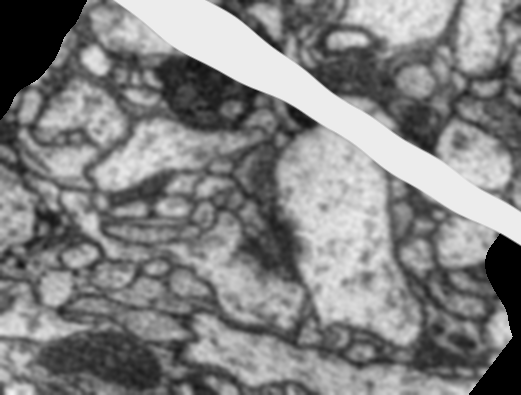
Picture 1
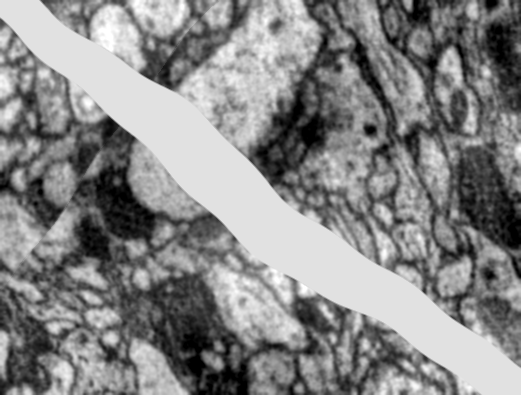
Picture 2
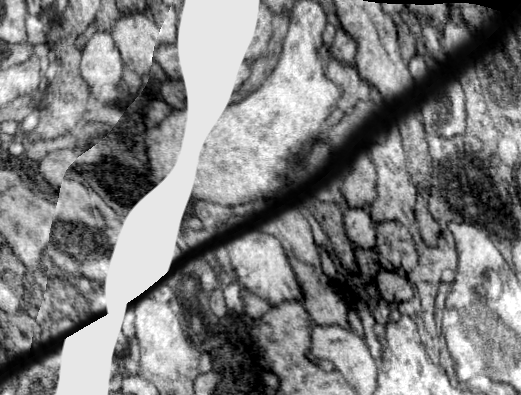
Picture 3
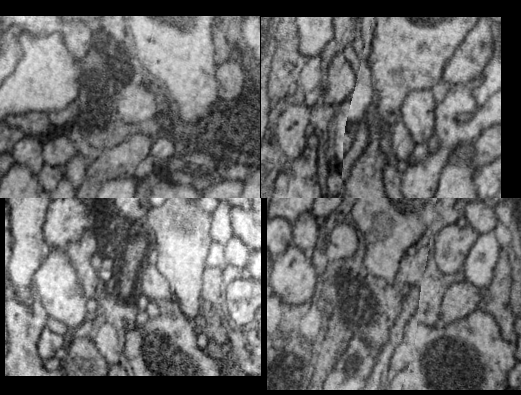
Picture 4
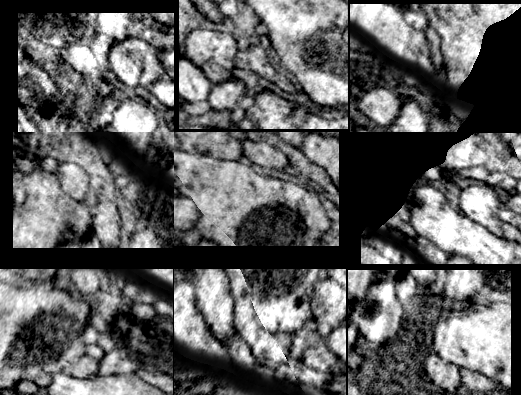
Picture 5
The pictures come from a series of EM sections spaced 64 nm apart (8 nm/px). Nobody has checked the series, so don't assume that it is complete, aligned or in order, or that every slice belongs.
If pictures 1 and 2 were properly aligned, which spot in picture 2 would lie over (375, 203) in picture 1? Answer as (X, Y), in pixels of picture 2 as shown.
(208, 71)

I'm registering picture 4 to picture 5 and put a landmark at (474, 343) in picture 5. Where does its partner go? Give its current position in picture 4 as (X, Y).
(188, 63)

